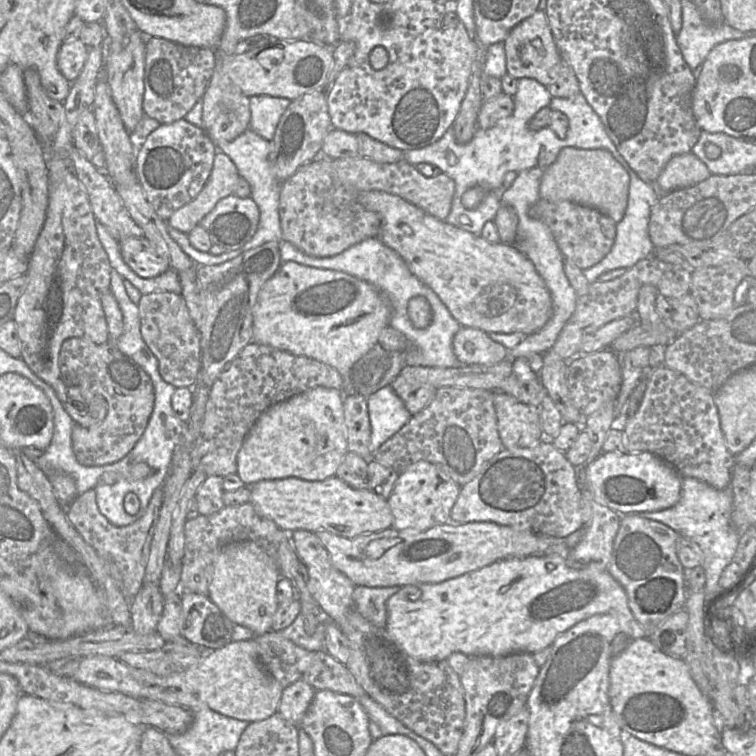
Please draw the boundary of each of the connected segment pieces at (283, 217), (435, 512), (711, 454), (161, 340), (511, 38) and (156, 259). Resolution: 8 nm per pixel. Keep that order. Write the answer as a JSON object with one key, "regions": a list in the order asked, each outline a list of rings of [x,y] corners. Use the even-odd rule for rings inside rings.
{"regions":[[[[360,155],[340,159],[319,156],[282,182],[279,217],[283,241],[307,255],[330,257],[363,240],[377,238],[380,216],[366,210],[356,200],[359,192],[369,190],[397,195],[431,216],[445,220],[452,207],[455,182],[442,172],[426,177],[405,160],[378,163]]],[[[418,461],[399,473],[387,500],[393,515],[393,528],[401,532],[420,533],[433,526],[450,522],[451,510],[459,496],[461,486],[439,466]]],[[[667,366],[651,369],[642,402],[635,415],[627,420],[624,432],[628,452],[651,452],[672,465],[681,477],[696,478],[717,490],[729,487],[736,458],[725,444],[713,393],[680,372]]],[[[168,291],[153,292],[142,295],[137,306],[141,336],[157,358],[159,373],[163,380],[175,388],[192,388],[200,379],[201,336],[190,317],[183,297]]],[[[537,10],[516,25],[503,44],[506,54],[507,74],[518,80],[532,78],[546,87],[556,82],[561,71],[562,58],[543,10]]],[[[127,237],[119,242],[125,263],[142,278],[152,278],[170,269],[165,255],[160,255],[144,237]]]]}

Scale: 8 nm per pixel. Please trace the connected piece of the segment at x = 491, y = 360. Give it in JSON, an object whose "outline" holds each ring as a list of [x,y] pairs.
{"outline":[[[462,326],[452,347],[462,365],[494,365],[508,358],[508,349],[493,341],[488,333],[472,327]]]}

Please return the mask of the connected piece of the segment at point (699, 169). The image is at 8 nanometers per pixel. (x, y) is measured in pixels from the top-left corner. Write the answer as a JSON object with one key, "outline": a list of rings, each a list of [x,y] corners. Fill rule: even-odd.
{"outline":[[[692,152],[673,156],[656,180],[661,191],[686,188],[697,184],[711,175],[707,166]]]}

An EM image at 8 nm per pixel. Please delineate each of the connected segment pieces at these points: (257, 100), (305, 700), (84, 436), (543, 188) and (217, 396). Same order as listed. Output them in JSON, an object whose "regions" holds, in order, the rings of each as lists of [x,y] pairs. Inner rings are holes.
{"regions":[[[[259,95],[249,97],[250,128],[262,138],[271,141],[282,114],[291,101],[287,98]]],[[[296,681],[284,688],[278,705],[278,713],[298,726],[305,716],[316,690],[304,681]]],[[[72,337],[65,340],[59,353],[59,371],[67,397],[78,409],[89,409],[89,403],[95,395],[102,396],[107,401],[105,418],[97,425],[85,428],[74,423],[72,429],[72,447],[75,457],[84,466],[102,466],[122,459],[128,454],[142,436],[154,407],[154,388],[149,375],[131,357],[123,354],[115,342],[107,341],[95,344],[83,338]]],[[[563,148],[540,180],[540,198],[556,202],[568,200],[594,208],[618,223],[624,216],[630,176],[625,168],[604,149]]],[[[254,341],[248,343],[232,361],[225,365],[224,370],[210,387],[204,421],[190,454],[192,471],[202,471],[206,476],[225,477],[236,474],[237,454],[259,416],[272,405],[318,386],[343,392],[343,378],[335,368],[309,357],[295,356]]]]}

